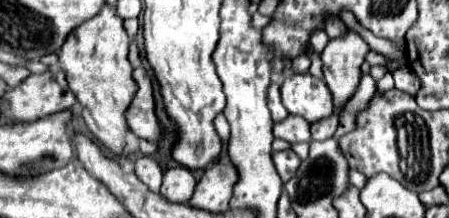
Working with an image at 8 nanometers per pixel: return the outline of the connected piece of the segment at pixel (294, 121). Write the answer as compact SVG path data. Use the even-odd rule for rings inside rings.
M287 116L283 122L273 126L273 136L287 140L289 144L297 142L311 142L311 132L309 132L309 122L301 116Z

